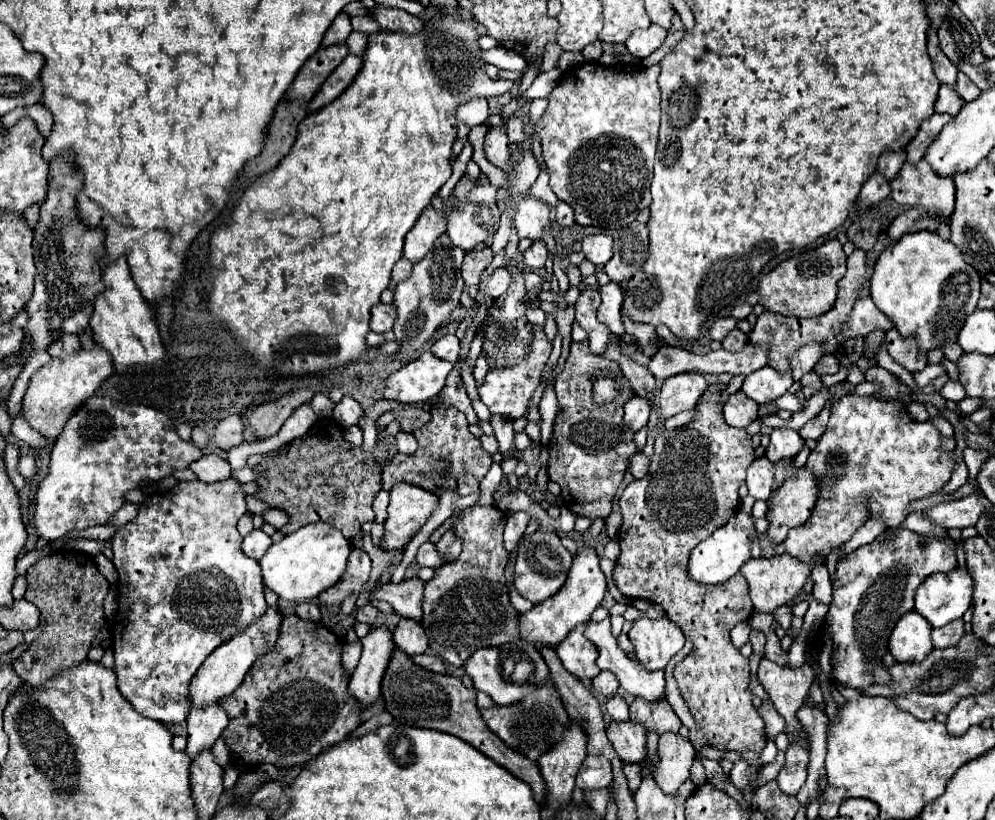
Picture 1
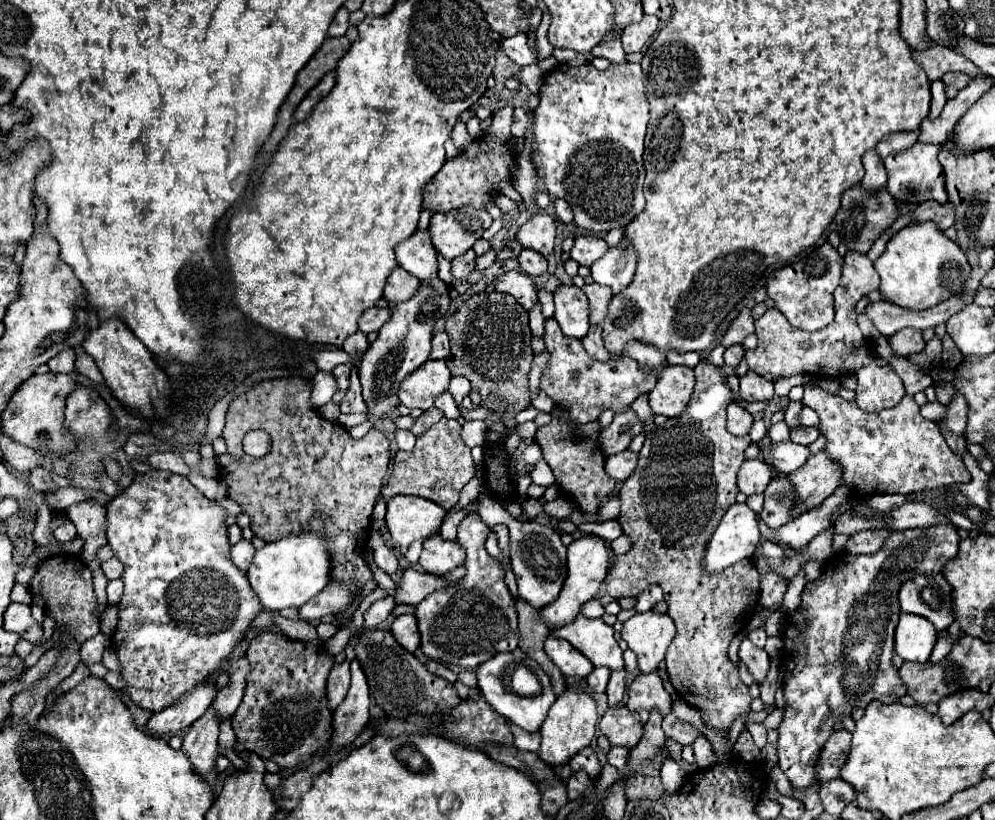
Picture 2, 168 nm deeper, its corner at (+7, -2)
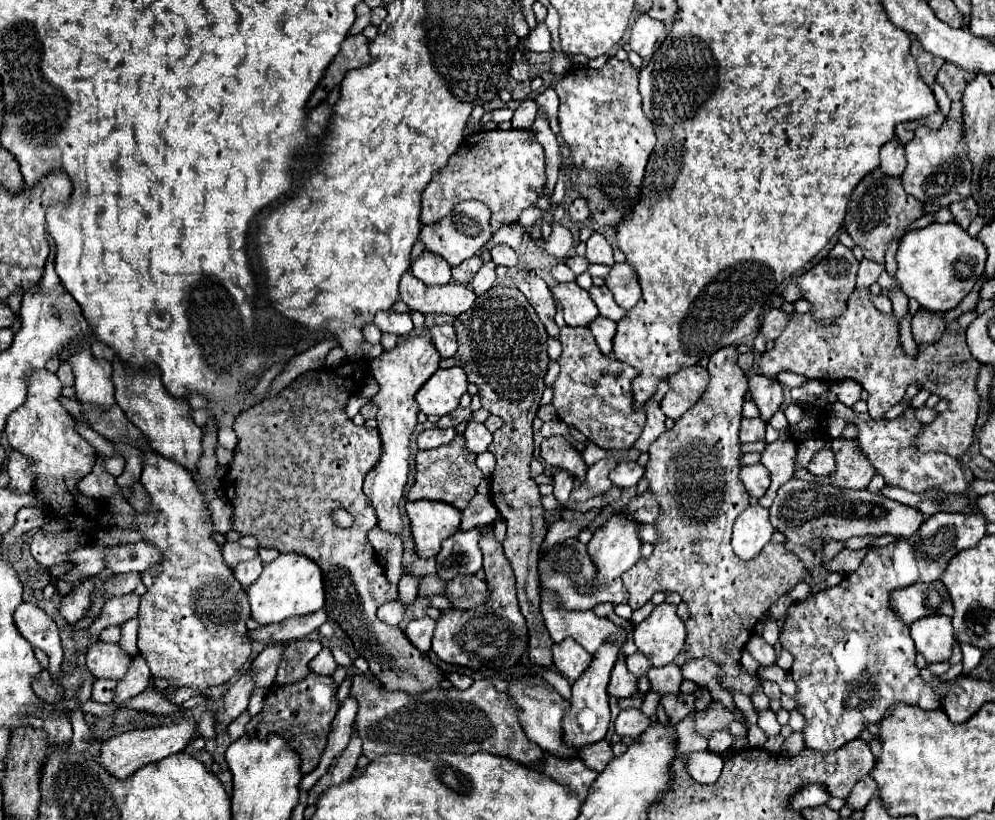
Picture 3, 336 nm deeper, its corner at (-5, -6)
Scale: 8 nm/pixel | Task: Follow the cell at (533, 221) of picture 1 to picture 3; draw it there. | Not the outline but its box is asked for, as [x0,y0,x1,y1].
[546,222,574,260]

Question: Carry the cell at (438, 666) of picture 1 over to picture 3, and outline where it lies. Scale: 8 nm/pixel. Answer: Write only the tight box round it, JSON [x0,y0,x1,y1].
[448,672,474,690]

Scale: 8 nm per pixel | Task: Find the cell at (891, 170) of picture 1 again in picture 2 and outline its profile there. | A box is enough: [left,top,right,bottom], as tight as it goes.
[876,130,918,158]

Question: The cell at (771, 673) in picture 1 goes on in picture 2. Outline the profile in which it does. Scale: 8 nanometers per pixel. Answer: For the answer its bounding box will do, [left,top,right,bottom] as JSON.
[738,638,770,684]

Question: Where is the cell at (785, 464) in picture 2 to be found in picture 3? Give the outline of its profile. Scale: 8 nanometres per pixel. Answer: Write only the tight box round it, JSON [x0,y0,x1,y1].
[808,450,836,476]

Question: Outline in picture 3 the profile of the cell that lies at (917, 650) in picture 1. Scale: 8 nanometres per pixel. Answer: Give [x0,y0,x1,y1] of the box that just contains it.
[910,616,956,664]

